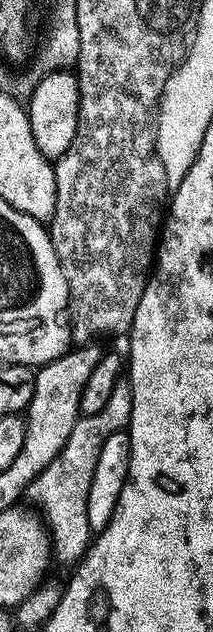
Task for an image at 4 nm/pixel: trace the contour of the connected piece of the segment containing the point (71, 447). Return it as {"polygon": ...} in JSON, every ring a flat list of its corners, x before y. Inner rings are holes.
{"polygon":[[117,380,115,391,111,391,111,399,107,399,103,411,78,417,63,451,55,455,52,463,30,485,30,496,33,495,45,511,43,515,52,540,69,541,77,555,84,554,91,541,91,530,87,523,87,494,91,492,91,478,95,475,99,454,103,451,103,443,107,443,111,435,122,432,128,426,132,402,133,392,128,380]]}

